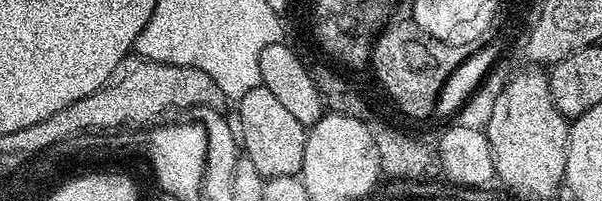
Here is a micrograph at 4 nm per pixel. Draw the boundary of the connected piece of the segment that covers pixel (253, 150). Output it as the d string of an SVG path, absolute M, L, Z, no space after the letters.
M260 86L242 96L239 101L241 107L241 128L239 124L239 136L243 141L243 152L255 162L259 174L268 178L270 176L297 176L303 166L303 150L305 149L306 125L299 122L289 111L279 103L279 98L271 94L271 90Z

